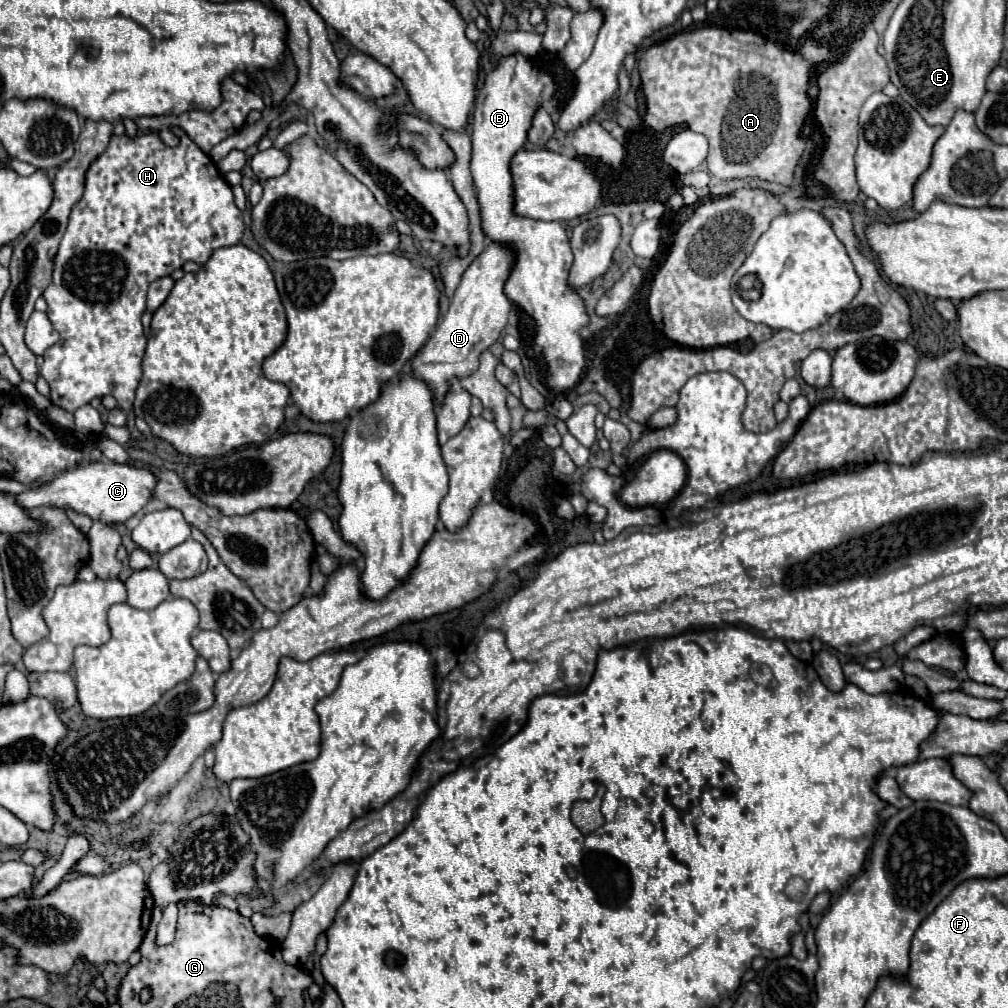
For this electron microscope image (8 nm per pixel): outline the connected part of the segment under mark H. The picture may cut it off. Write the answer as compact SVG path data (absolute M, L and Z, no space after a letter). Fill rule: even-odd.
M178 131L178 137L180 143L168 147L158 133L142 133L136 139L114 135L108 149L90 165L84 195L70 213L68 229L54 259L54 277L44 291L48 303L46 315L58 331L60 341L44 351L44 363L40 367L40 375L50 385L50 401L70 413L94 397L104 395L112 395L120 409L130 411L146 351L140 317L146 309L148 285L176 269L176 255L178 267L186 261L204 265L216 249L236 245L242 239L242 211L234 203L230 185L222 179L212 159L188 135Z

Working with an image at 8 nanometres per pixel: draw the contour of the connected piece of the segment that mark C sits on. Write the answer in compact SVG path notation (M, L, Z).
M98 461L64 471L62 475L54 477L48 483L42 483L40 487L18 493L16 503L24 509L44 505L44 507L58 507L64 511L70 509L104 523L124 523L146 507L152 489L154 489L154 475L150 475L150 471L110 461Z

